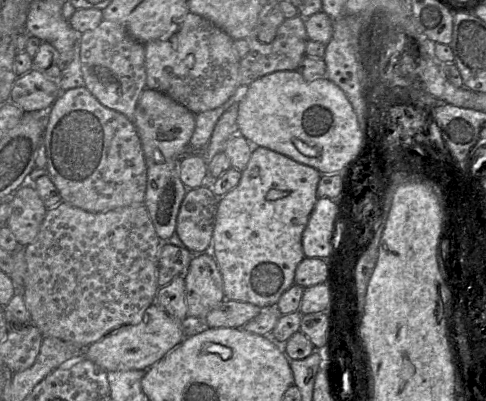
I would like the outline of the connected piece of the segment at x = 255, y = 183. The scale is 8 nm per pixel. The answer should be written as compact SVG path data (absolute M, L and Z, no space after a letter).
M251 144L251 157L241 172L239 184L218 199L210 246L223 280L226 300L251 303L260 308L275 306L280 296L294 284L297 265L305 258L301 235L318 199L321 173L315 168L268 148Z

